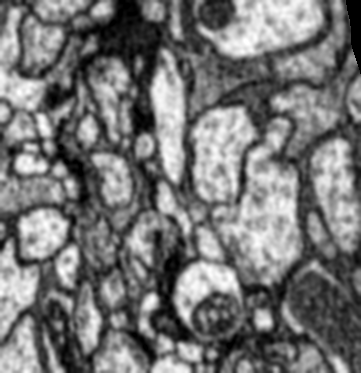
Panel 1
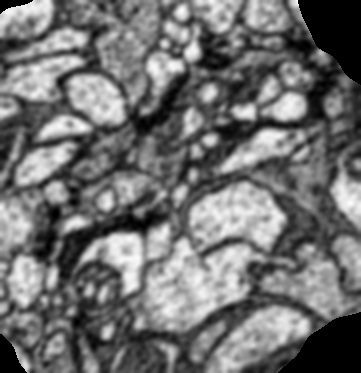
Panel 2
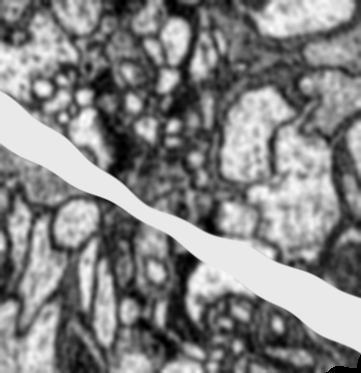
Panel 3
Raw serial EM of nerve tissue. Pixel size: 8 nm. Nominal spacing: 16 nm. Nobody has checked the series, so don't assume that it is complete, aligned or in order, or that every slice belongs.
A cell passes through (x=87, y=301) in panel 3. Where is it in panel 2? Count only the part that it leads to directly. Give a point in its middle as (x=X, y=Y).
(x=73, y=125)

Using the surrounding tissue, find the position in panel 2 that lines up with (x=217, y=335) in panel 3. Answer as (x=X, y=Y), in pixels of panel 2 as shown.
(x=73, y=288)

